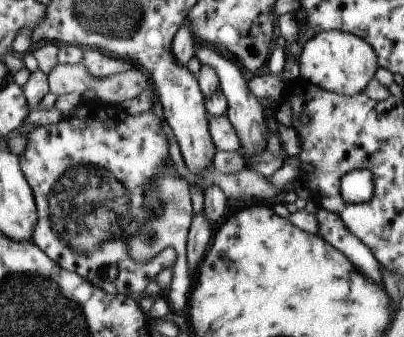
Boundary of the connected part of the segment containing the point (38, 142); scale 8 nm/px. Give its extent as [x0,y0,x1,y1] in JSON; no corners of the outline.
[19,98,177,300]

